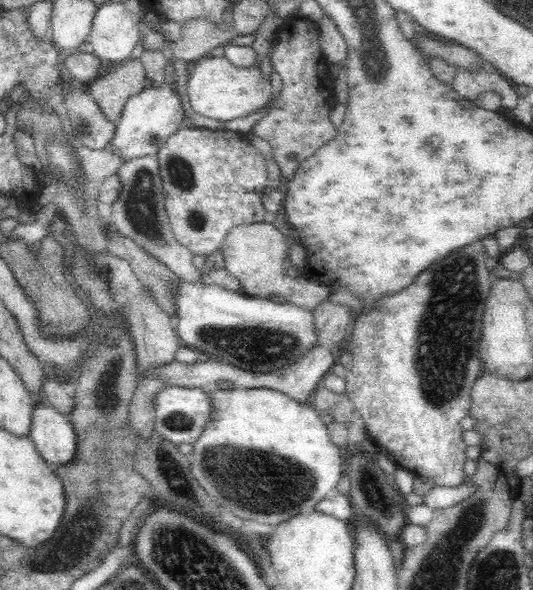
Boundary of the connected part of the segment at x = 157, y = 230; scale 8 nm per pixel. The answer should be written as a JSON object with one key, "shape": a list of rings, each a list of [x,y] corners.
{"shape":[[[142,156],[128,160],[118,170],[123,188],[112,205],[113,224],[120,233],[134,240],[142,250],[154,255],[164,263],[174,274],[188,283],[201,282],[201,272],[192,264],[193,254],[186,246],[180,244],[171,229],[169,217],[165,210],[163,181],[157,156]]]}

